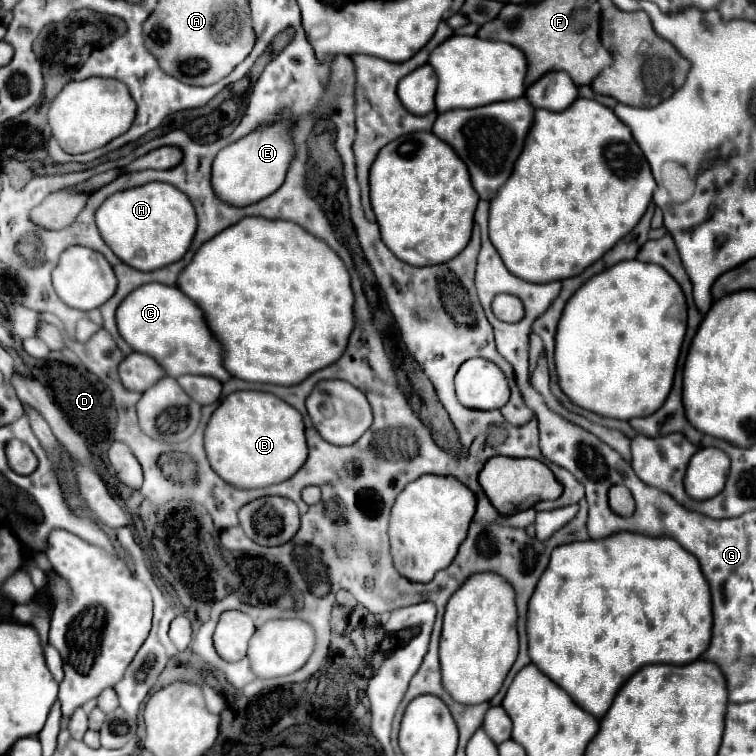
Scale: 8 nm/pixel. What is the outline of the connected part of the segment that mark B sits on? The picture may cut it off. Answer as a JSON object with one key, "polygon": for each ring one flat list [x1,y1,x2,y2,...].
{"polygon":[[260,391,230,393,212,413,204,433,204,445,212,469,240,489,282,483,290,479,308,457,302,415,280,397]]}

